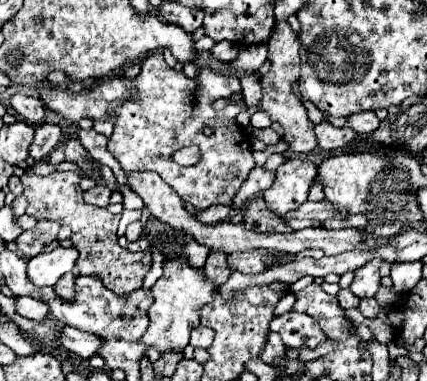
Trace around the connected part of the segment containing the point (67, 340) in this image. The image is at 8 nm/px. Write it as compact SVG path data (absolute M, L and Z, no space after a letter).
M63 327L61 343L67 351L71 351L71 353L83 357L83 359L89 359L89 357L97 355L99 347L103 345L103 339L95 337L93 333L75 329L75 327Z

